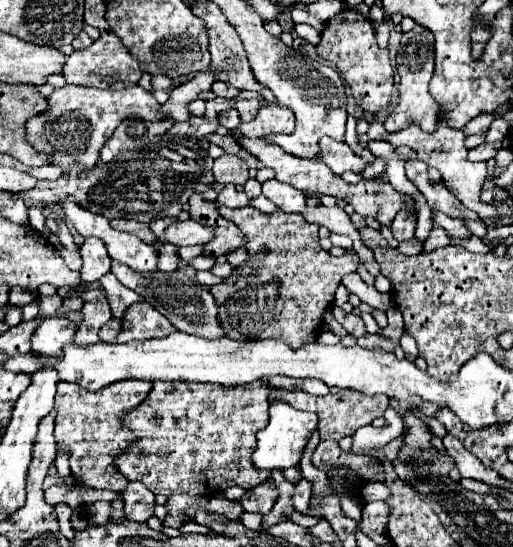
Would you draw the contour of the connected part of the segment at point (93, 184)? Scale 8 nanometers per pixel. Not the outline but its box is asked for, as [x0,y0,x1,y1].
[18,97,234,223]

